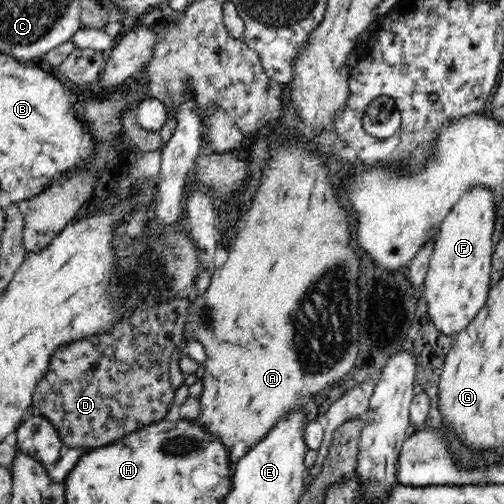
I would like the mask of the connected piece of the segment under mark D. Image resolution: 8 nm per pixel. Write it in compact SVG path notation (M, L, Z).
M184 297L144 307L140 312L134 312L120 322L114 323L111 329L103 333L68 341L56 352L52 352L47 372L36 385L33 405L38 406L41 414L50 419L66 448L82 446L86 450L95 449L124 438L128 433L155 420L161 421L166 418L168 412L164 408L162 412L156 410L154 402L164 402L160 396L170 394L172 406L174 391L170 389L168 363L171 362L174 349L183 342L188 308L189 301Z

